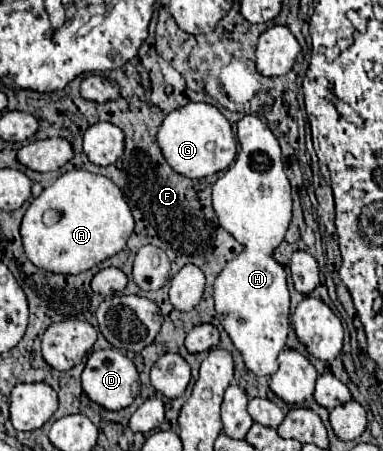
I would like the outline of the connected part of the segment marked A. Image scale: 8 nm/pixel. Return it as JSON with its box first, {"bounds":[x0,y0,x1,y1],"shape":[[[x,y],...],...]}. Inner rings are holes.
{"bounds":[21,171,135,275],"shape":[[[67,171],[31,201],[21,223],[21,239],[25,255],[35,267],[49,273],[77,275],[125,249],[133,227],[135,221],[129,205],[111,179],[89,171]],[[45,211],[59,213],[59,221],[45,225]]]}

